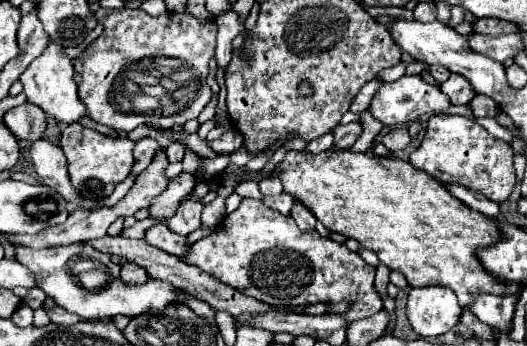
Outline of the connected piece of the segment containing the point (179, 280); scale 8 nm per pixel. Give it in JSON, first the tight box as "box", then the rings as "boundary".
{"box":[87,236,275,316],"boundary":[[[103,236],[103,238],[87,242],[87,244],[91,244],[95,250],[99,250],[103,254],[117,254],[121,258],[137,262],[139,266],[147,268],[147,272],[149,272],[151,278],[167,280],[173,286],[179,286],[181,290],[187,290],[187,294],[191,294],[191,296],[207,302],[215,310],[227,310],[233,316],[235,314],[243,314],[243,310],[251,310],[251,312],[255,312],[255,310],[275,310],[273,306],[267,306],[265,302],[259,302],[255,298],[247,298],[243,292],[239,292],[239,290],[235,290],[235,288],[219,282],[219,278],[213,278],[211,274],[205,274],[203,270],[195,270],[195,266],[189,266],[181,258],[171,256],[171,254],[167,254],[167,252],[163,252],[163,250],[159,250],[159,248],[143,242],[143,240],[131,240],[131,238],[123,238],[123,236],[117,236],[117,238]]]}

